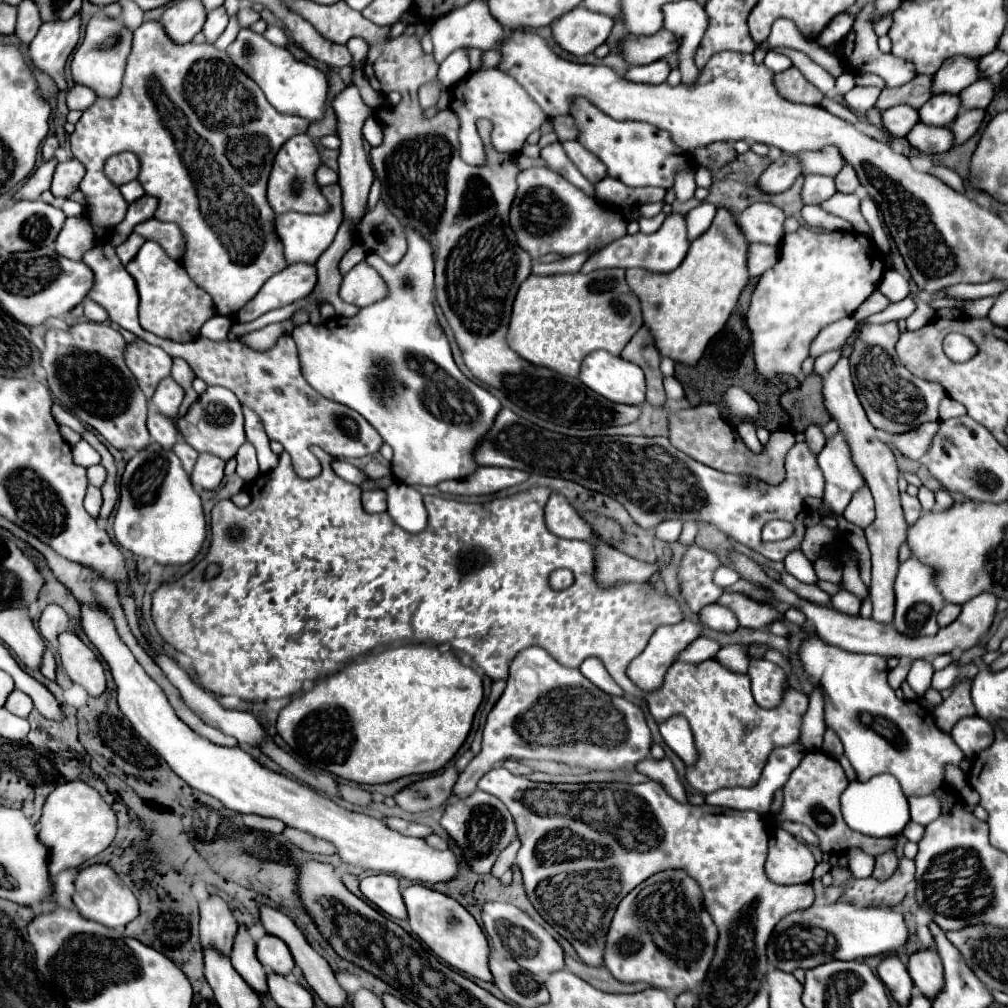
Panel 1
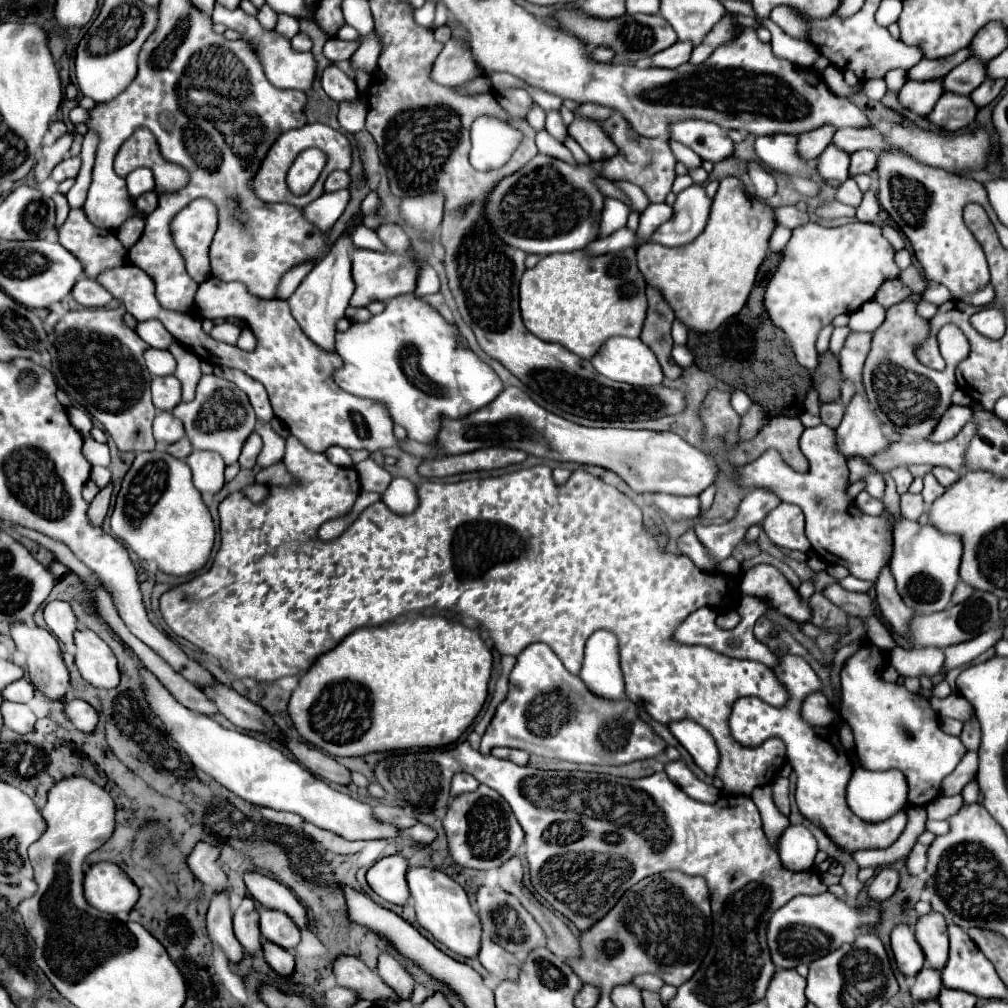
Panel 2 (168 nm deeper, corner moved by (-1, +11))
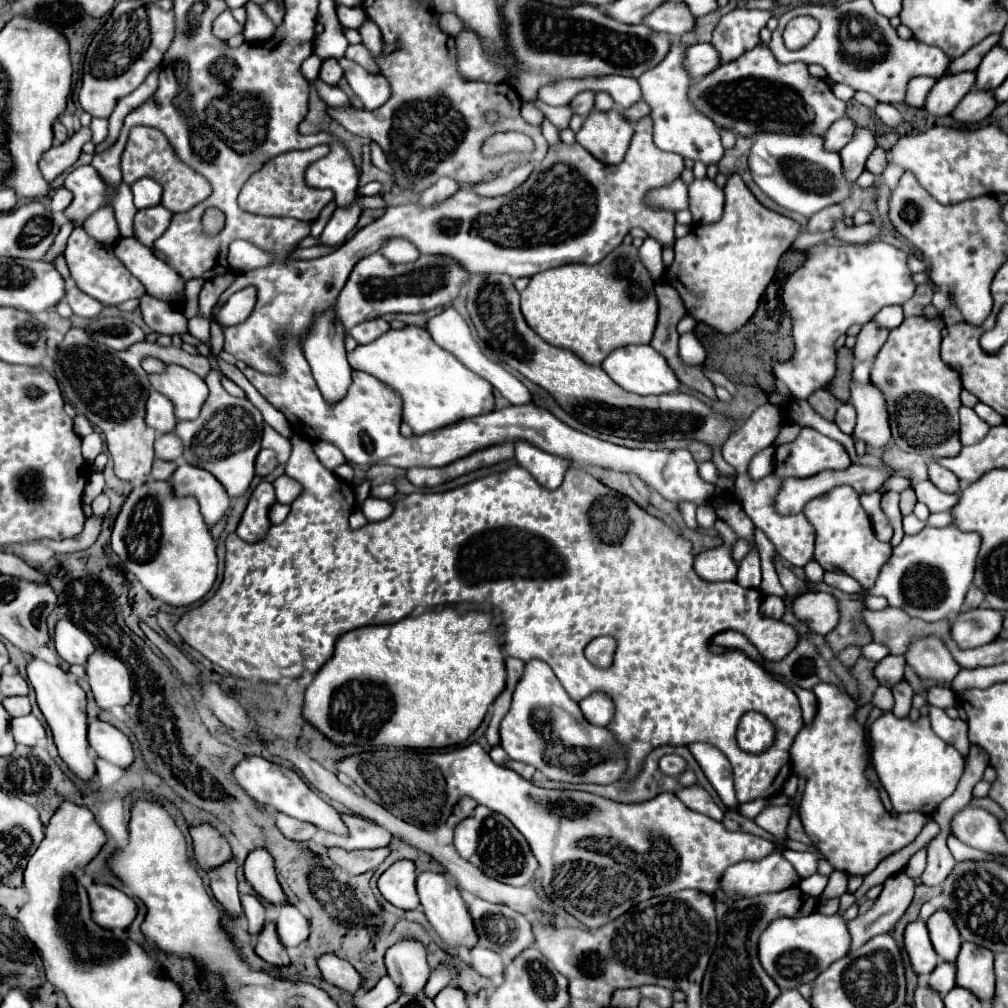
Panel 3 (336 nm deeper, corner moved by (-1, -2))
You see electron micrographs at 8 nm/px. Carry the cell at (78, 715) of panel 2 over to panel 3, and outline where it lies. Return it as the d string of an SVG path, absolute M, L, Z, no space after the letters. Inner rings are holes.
M88 721L88 743L98 757L118 767L128 767L134 759L134 751L128 737L110 723Z

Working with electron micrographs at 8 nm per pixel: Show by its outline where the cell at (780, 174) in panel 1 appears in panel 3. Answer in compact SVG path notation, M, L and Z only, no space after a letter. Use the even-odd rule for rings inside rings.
M844 117L838 119L824 135L824 143L826 143L826 151L840 151L852 137L854 137L854 123Z

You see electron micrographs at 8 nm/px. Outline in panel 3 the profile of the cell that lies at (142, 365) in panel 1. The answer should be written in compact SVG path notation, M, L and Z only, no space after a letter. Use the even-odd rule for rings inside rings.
M146 357L144 361L142 361L142 369L146 371L146 373L162 373L162 371L166 371L166 365L160 361L160 359L152 359L152 357Z

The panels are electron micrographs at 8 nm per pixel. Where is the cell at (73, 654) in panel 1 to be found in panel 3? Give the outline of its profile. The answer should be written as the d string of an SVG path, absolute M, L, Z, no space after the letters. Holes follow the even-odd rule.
M92 653L88 663L86 663L86 675L88 675L88 685L94 693L94 699L96 699L100 709L112 709L116 705L124 707L130 703L130 699L132 699L130 673L118 657L110 655L110 653Z

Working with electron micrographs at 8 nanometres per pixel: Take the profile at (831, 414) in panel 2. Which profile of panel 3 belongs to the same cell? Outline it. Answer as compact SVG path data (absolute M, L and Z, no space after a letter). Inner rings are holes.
M842 403L838 407L838 411L836 411L834 423L840 427L842 433L850 435L852 429L854 429L854 425L856 425L856 411L854 411L854 407L850 403Z

